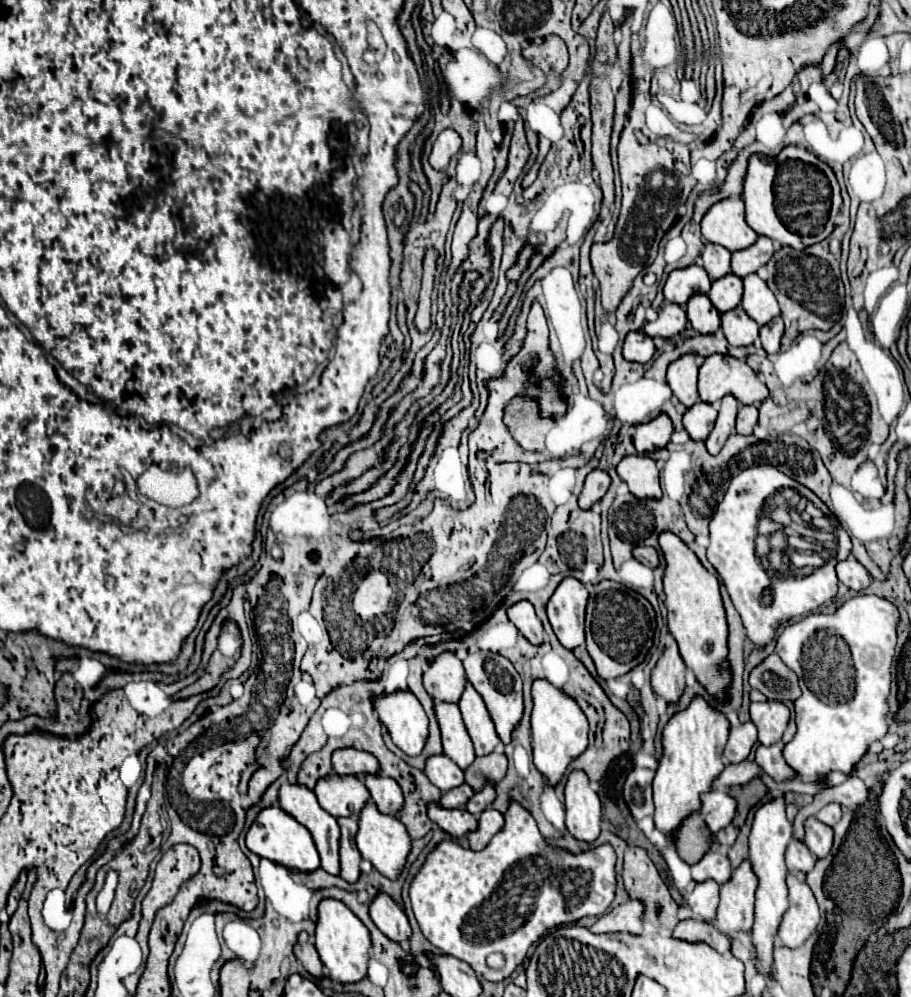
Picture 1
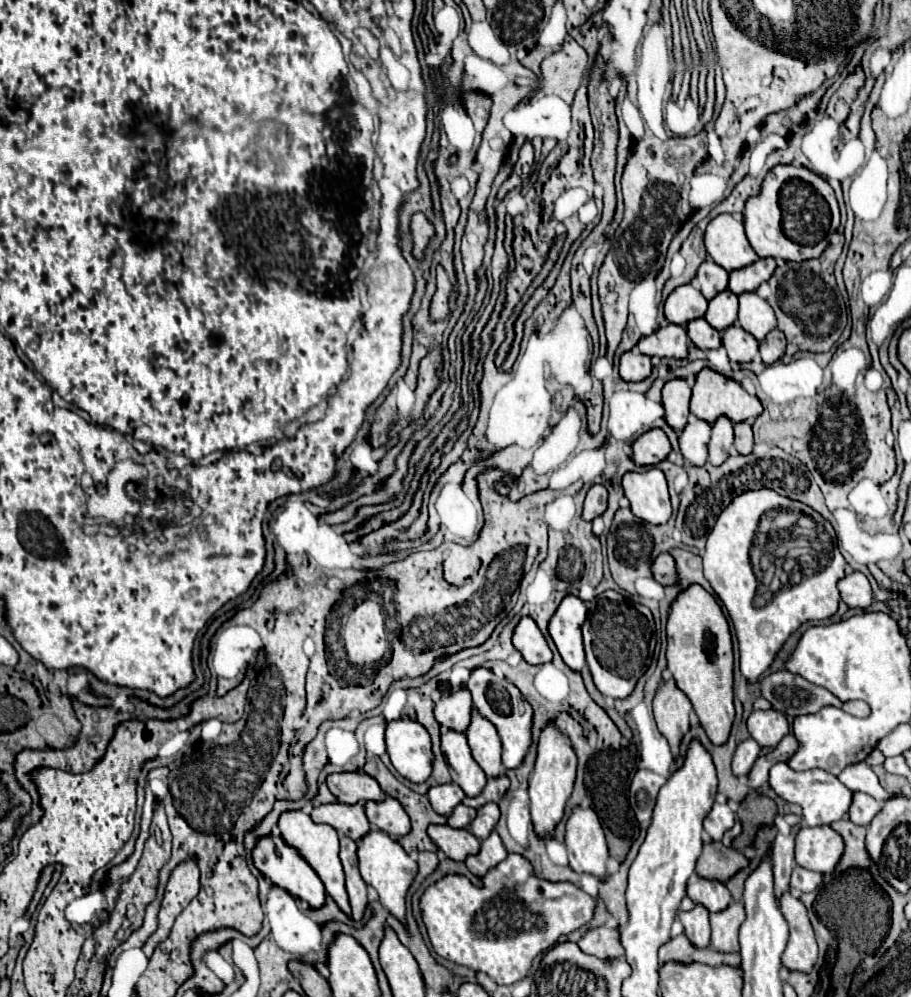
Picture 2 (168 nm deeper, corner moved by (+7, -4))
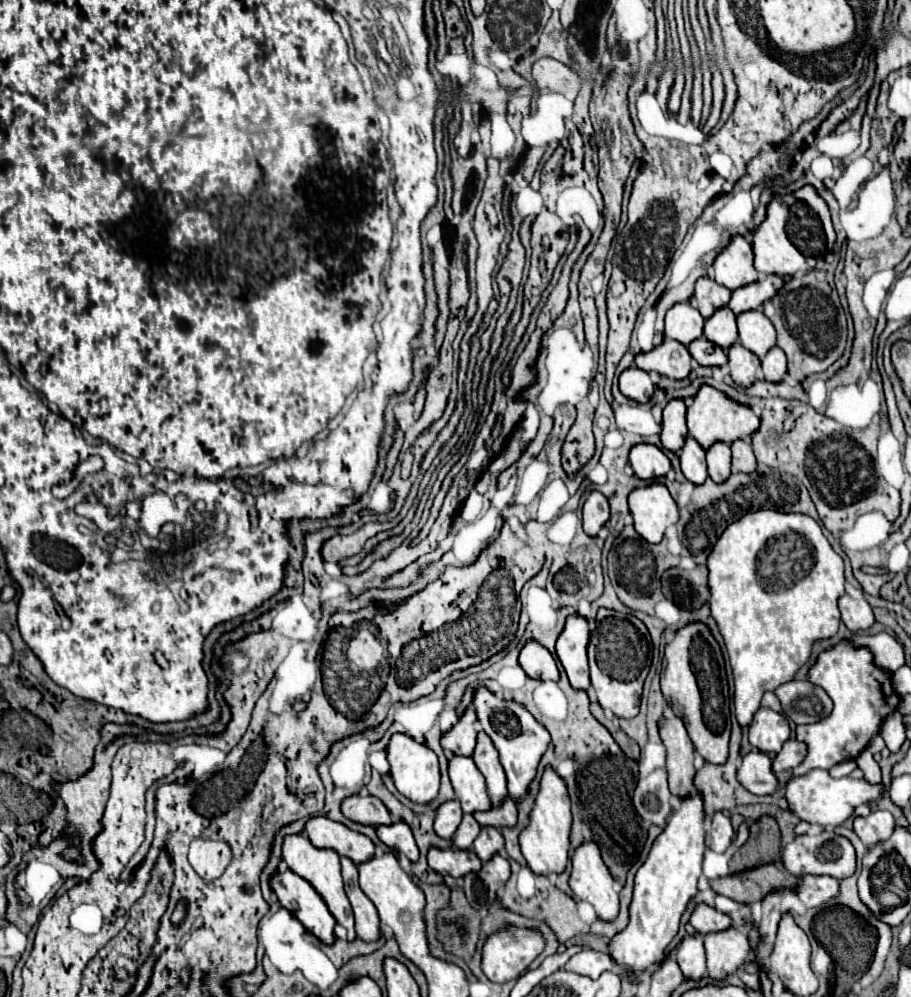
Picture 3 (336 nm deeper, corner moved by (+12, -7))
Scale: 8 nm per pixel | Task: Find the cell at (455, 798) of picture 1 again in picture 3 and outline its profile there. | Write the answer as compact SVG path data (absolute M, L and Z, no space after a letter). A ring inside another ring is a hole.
M464 815L456 835L454 835L454 845L458 849L472 849L472 843L474 843L474 837L478 837L480 833L480 825L478 821L472 817L472 815Z

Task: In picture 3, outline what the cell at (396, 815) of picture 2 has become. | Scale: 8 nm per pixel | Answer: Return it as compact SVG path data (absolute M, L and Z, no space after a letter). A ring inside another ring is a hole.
M400 821L400 823L394 823L390 827L380 825L380 827L376 827L376 833L378 833L378 839L386 847L394 849L396 853L406 855L412 863L418 861L418 847L416 847L414 835L412 835L412 831L410 831L410 827L406 823Z

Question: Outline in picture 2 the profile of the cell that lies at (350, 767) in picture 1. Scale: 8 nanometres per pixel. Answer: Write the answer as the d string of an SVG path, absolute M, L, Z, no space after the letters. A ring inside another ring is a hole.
M363 770L329 774L327 786L333 792L333 796L345 804L381 800L385 796L383 790L379 790L379 784L375 782L375 778L371 778L369 774L363 774Z

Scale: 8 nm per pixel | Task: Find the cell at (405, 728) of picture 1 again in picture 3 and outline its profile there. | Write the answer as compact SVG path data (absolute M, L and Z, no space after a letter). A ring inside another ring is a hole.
M398 733L390 739L388 761L390 761L390 775L400 795L420 805L428 805L436 799L438 789L440 789L440 769L438 769L438 757L430 747L420 745L412 737Z

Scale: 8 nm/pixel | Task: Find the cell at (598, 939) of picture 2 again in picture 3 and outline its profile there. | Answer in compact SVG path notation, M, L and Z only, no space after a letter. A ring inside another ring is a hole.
M584 949L584 951L576 953L574 957L570 957L570 961L564 965L564 969L590 977L590 979L598 979L604 971L614 971L614 961L606 953Z

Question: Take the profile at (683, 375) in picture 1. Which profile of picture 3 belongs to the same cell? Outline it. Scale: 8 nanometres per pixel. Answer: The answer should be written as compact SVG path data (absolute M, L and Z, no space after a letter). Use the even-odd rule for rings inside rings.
M674 399L664 409L664 421L662 421L662 445L668 451L678 453L684 447L684 441L688 437L686 429L686 405L680 399Z

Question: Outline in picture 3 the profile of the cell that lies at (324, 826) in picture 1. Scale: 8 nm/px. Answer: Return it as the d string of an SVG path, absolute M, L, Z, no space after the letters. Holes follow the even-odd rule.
M300 833L300 835L288 835L284 837L284 847L282 847L282 857L288 865L290 871L294 871L296 875L300 875L302 879L306 879L316 893L324 899L324 903L328 905L330 913L334 915L334 919L348 931L348 941L356 939L356 931L354 931L354 913L350 909L350 901L344 893L344 883L342 883L342 875L340 875L340 857L338 853L334 853L332 849L318 849L310 843L310 839Z

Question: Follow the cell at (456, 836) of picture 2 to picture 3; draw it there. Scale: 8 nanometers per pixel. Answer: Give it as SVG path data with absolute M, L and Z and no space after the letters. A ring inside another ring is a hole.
M430 849L428 853L428 865L440 873L450 875L454 879L464 877L466 873L476 873L482 869L482 861L472 851L462 849Z

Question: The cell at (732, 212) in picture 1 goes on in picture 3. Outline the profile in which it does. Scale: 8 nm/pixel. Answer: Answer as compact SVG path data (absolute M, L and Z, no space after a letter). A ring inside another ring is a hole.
M740 235L732 237L730 245L716 257L712 265L716 283L734 291L742 285L750 285L758 281L758 273L752 265L752 259L754 259L752 245Z

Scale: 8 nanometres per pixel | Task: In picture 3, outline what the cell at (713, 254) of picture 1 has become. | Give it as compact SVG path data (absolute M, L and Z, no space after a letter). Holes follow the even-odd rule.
M702 277L696 281L696 293L694 293L694 305L702 313L704 319L710 319L714 311L726 307L730 301L730 291L722 285L718 285L710 277Z

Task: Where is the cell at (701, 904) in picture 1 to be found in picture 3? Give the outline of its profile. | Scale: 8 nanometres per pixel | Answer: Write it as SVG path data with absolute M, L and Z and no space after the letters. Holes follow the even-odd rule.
M696 935L692 939L682 939L682 943L676 947L676 961L682 969L684 979L702 981L706 977L706 955L702 945L702 935Z

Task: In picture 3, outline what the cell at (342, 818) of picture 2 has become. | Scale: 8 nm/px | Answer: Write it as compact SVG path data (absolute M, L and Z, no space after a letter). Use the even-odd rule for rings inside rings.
M312 817L306 823L304 833L314 847L334 849L340 857L350 857L354 865L366 863L374 857L374 843L366 835L350 831L346 825L326 817Z

